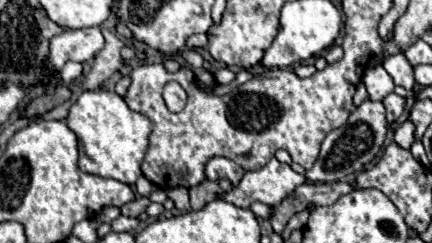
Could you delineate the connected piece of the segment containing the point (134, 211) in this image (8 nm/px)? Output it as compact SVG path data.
M136 196L136 200L132 200L130 204L122 206L122 214L126 214L126 216L140 216L142 212L146 212L148 204L150 204L150 198Z

